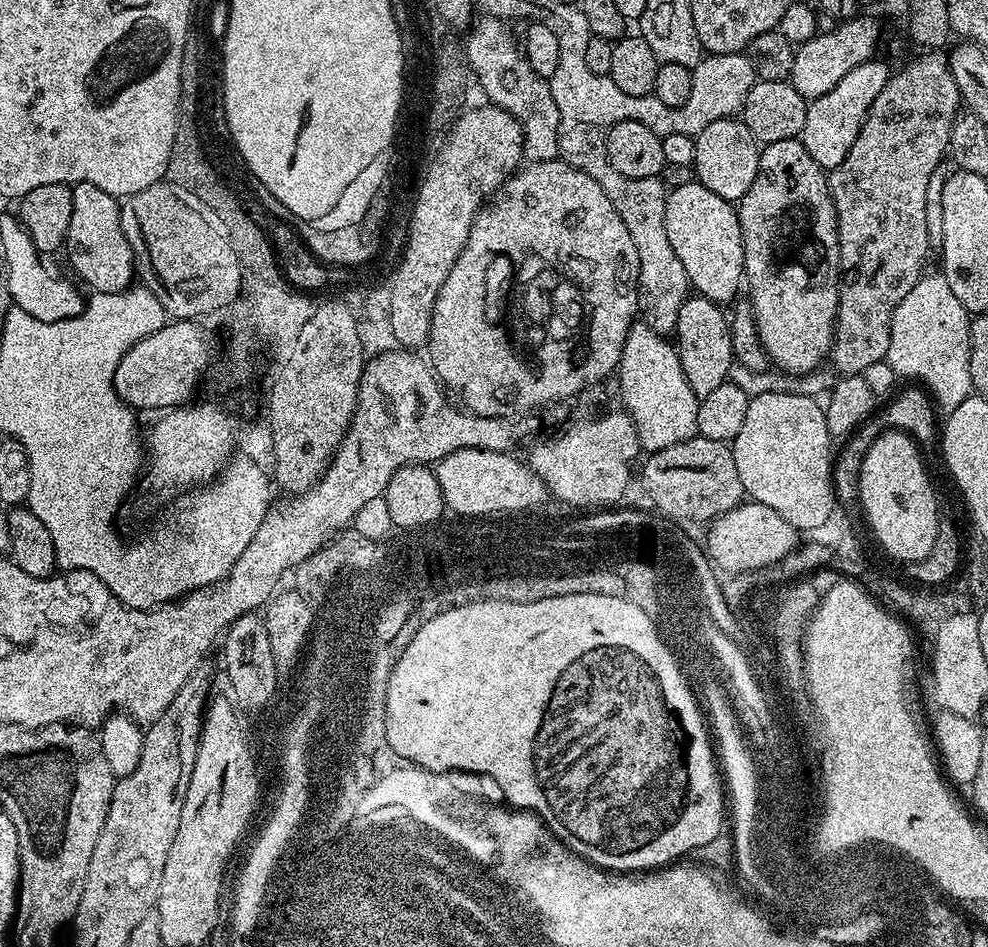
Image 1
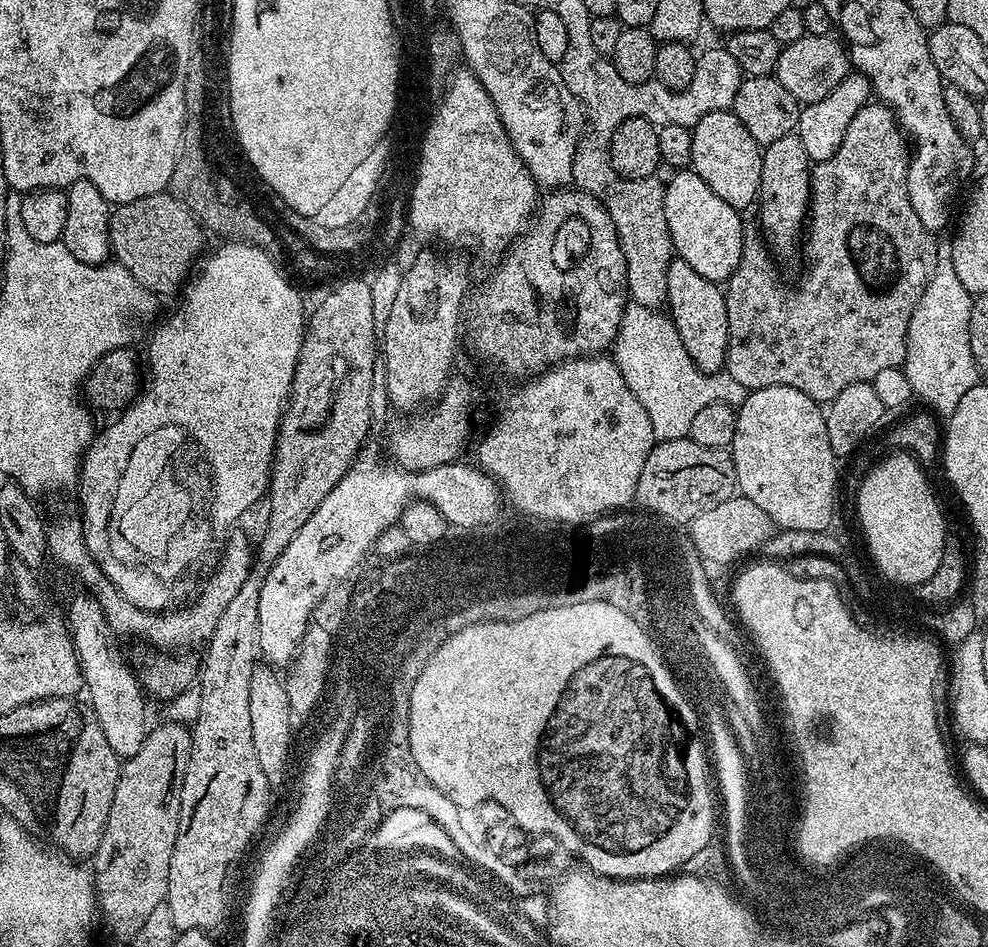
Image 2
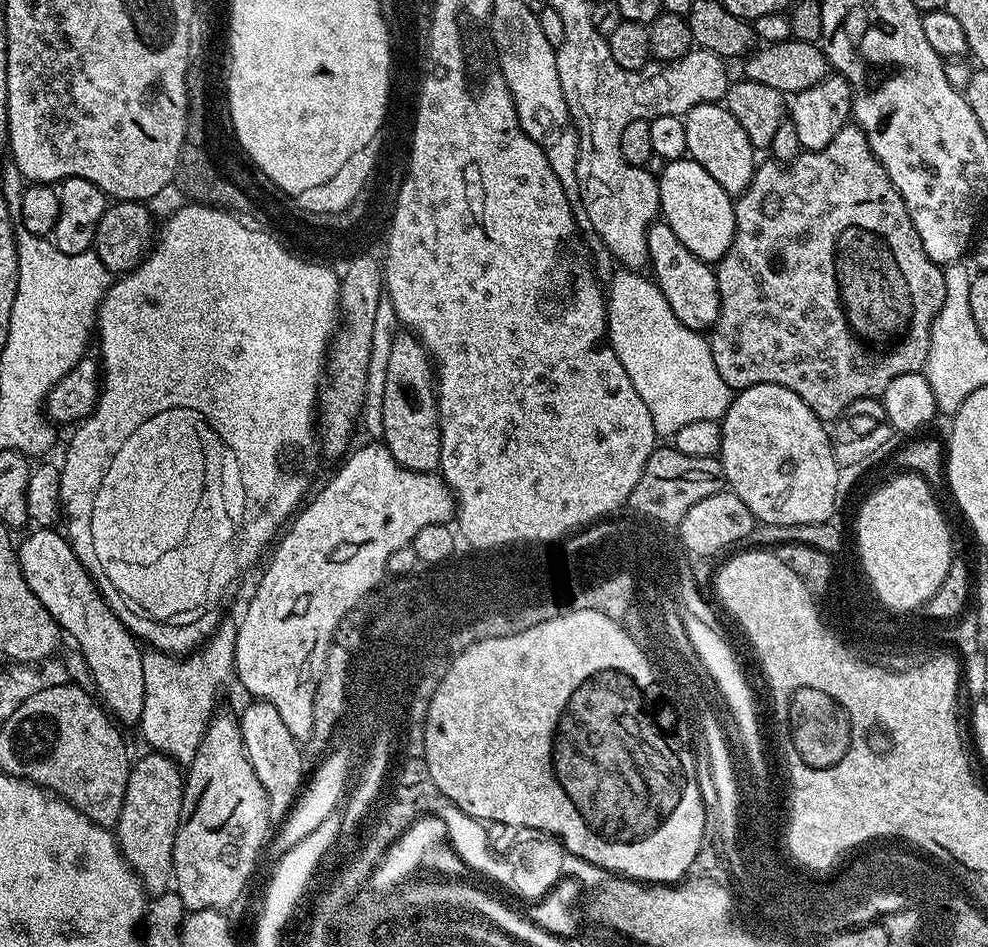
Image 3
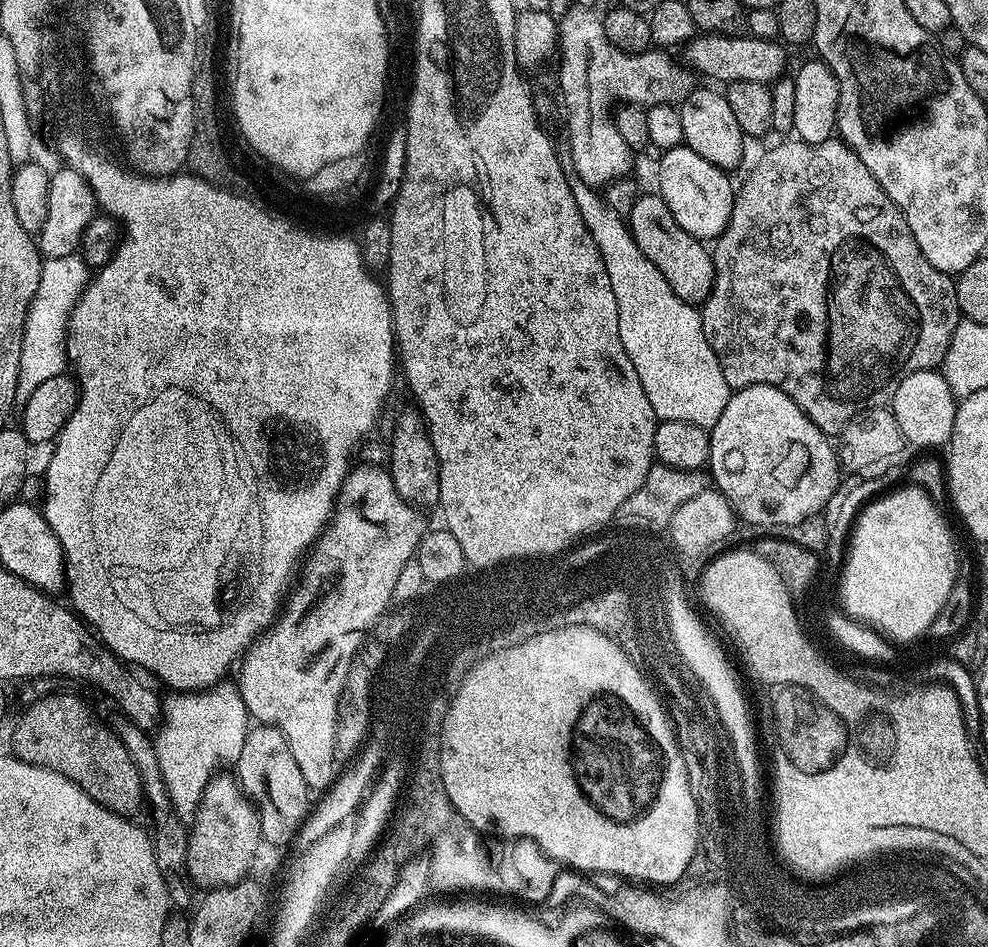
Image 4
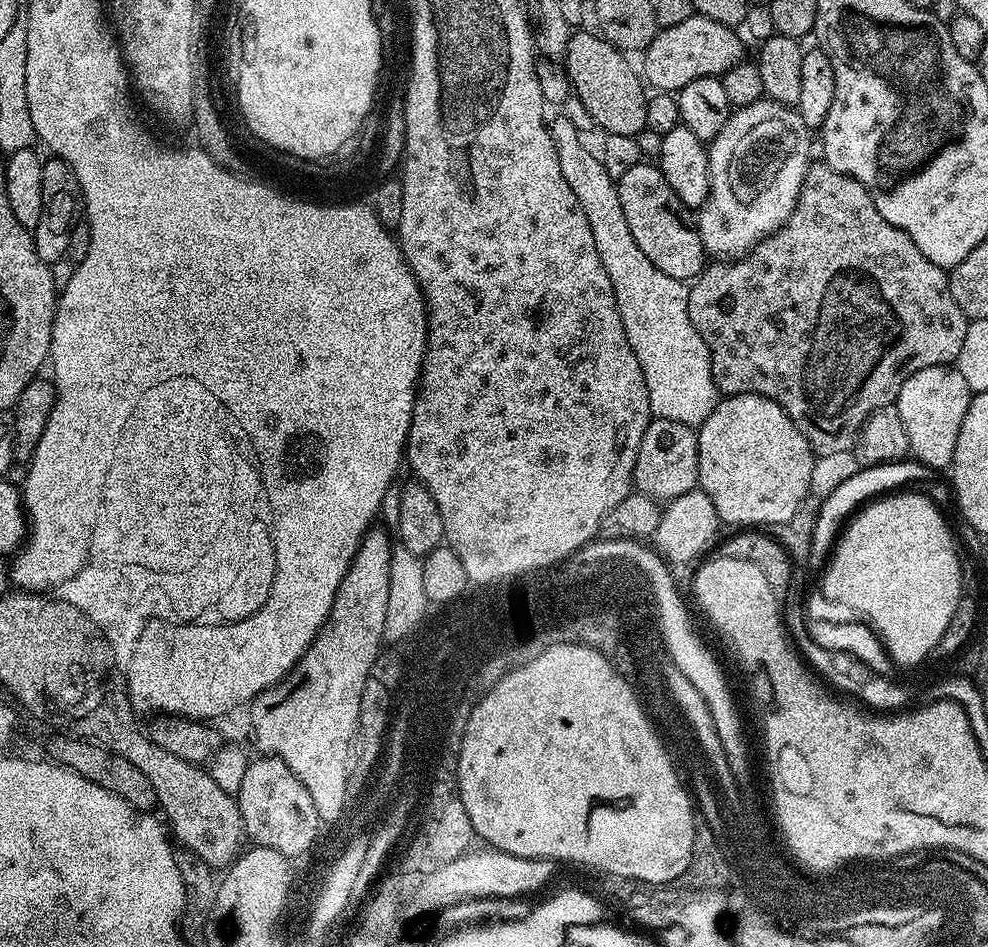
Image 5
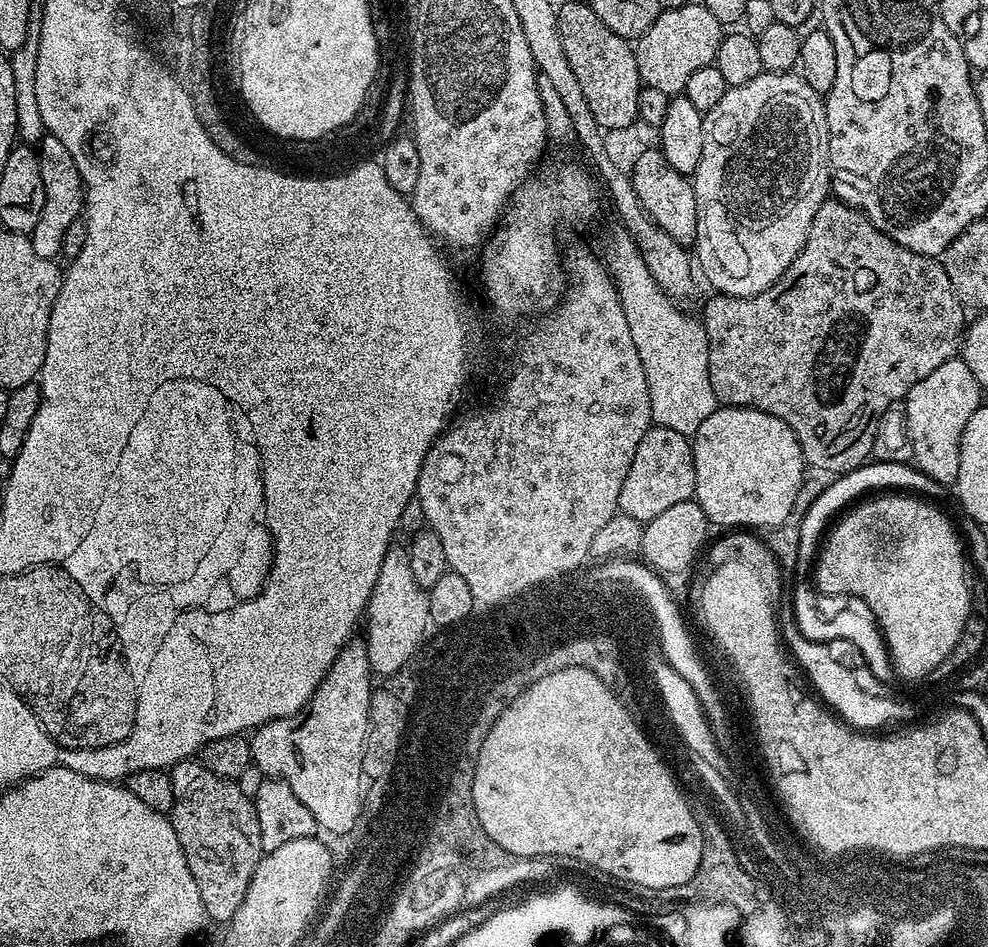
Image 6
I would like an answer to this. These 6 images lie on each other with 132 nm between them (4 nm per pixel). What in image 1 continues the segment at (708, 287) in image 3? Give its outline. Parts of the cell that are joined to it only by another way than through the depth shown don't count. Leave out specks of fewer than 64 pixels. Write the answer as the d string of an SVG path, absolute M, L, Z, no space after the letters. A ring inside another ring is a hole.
M699 294L689 295L682 302L682 310L678 310L674 347L680 353L686 382L690 382L690 390L694 390L697 398L710 394L710 390L725 384L729 379L728 371L734 368L732 329L729 317L726 312L724 316L724 312L721 305Z

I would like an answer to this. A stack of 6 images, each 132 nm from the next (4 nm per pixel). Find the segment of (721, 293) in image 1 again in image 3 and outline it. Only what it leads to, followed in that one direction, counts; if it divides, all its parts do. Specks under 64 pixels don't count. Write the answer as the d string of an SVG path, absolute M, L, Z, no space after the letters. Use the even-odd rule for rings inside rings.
M691 158L669 160L658 172L660 181L660 216L663 223L678 234L682 246L690 250L698 258L708 264L715 265L730 250L734 242L736 229L736 205L733 197L729 196L698 162Z

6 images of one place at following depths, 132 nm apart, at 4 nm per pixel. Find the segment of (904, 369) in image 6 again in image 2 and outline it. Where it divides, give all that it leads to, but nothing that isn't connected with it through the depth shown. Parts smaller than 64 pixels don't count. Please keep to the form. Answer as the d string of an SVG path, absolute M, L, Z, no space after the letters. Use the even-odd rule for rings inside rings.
M869 102L866 106L862 106L862 110L858 110L858 114L854 114L850 126L846 126L846 134L842 134L842 142L838 150L834 150L829 160L821 160L812 168L812 198L808 202L806 221L808 269L805 270L804 277L797 282L796 288L787 288L780 281L780 272L776 269L775 262L772 261L773 253L765 237L758 234L755 227L754 229L752 226L745 227L742 258L724 288L726 318L728 319L728 349L724 359L724 368L736 381L742 382L744 388L755 390L766 386L790 386L794 390L802 390L802 394L806 394L814 401L831 402L835 396L842 394L842 390L846 390L846 386L854 386L854 382L870 382L880 371L899 368L903 365L908 345L910 318L918 306L918 298L922 298L922 290L926 290L930 278L934 278L934 266L938 262L937 237L928 232L926 226L922 226L922 218L918 218L918 214L914 214L914 206L910 206L909 159L909 141L887 104Z

